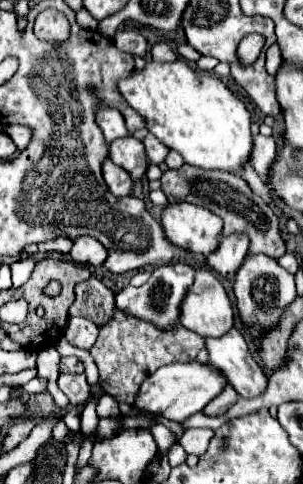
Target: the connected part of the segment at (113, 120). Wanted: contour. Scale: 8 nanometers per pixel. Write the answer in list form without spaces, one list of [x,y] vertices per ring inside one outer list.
[[[101,107],[97,113],[97,123],[99,123],[107,143],[113,143],[115,139],[129,135],[125,121],[123,121],[123,115],[113,107]]]

